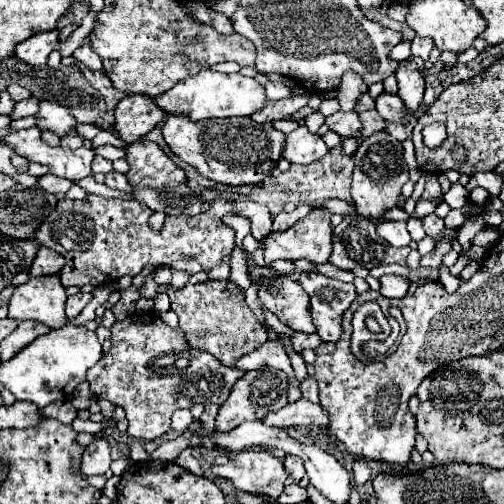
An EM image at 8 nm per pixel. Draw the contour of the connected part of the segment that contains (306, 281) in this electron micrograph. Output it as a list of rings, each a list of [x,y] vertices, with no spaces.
[[[301,274],[299,282],[311,296],[311,318],[317,334],[325,342],[335,342],[343,334],[343,312],[357,298],[355,286],[321,274]]]

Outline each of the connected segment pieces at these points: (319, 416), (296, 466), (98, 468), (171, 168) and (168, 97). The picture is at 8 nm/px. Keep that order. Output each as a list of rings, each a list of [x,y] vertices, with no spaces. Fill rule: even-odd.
[[[301,398],[277,412],[269,412],[265,418],[261,418],[261,422],[271,428],[287,430],[289,426],[325,426],[327,416],[319,404],[311,404],[309,400]]]
[[[285,456],[285,470],[287,470],[287,474],[295,480],[295,484],[299,484],[299,486],[307,486],[309,484],[309,476],[307,476],[307,472],[305,472],[305,468],[303,468],[303,460],[299,458],[299,456]]]
[[[103,432],[97,434],[97,438],[87,446],[85,454],[83,454],[83,464],[81,464],[81,472],[85,476],[101,476],[109,470],[111,464],[111,456],[109,456],[111,448],[103,438]]]
[[[137,140],[125,148],[131,170],[125,174],[133,188],[167,188],[185,184],[187,174],[155,142]]]
[[[201,70],[195,76],[189,76],[181,82],[177,82],[169,92],[155,96],[155,102],[167,112],[167,114],[181,114],[197,120],[207,118],[231,118],[231,116],[253,116],[255,112],[263,110],[265,106],[265,88],[255,80],[247,78],[241,72],[235,74],[221,74],[215,70]]]

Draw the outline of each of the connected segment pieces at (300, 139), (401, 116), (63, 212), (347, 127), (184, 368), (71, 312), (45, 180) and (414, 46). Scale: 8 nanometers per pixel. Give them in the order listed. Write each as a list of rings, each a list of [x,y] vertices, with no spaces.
[[[299,126],[287,136],[283,158],[295,164],[311,164],[315,160],[321,160],[329,152],[327,144],[321,140],[321,136],[311,134],[305,126]]]
[[[383,92],[377,102],[377,112],[381,114],[383,120],[391,122],[391,124],[401,124],[401,126],[411,126],[411,114],[405,112],[405,104],[399,96],[395,94],[389,94],[389,92]]]
[[[89,194],[89,198],[87,200],[71,200],[71,198],[63,198],[63,200],[59,200],[57,202],[57,208],[55,208],[55,212],[53,212],[53,216],[49,216],[49,220],[45,220],[45,224],[41,224],[41,228],[37,230],[37,242],[41,244],[41,246],[47,246],[47,248],[51,248],[51,250],[55,250],[55,252],[59,252],[63,258],[65,258],[65,266],[61,268],[61,272],[59,272],[59,278],[61,278],[61,284],[67,288],[67,286],[85,286],[85,284],[91,284],[91,286],[101,286],[101,284],[111,284],[111,282],[115,282],[115,280],[119,280],[121,276],[137,276],[137,274],[141,274],[147,266],[153,266],[153,268],[159,268],[159,266],[171,266],[171,262],[175,262],[175,260],[181,260],[181,258],[195,258],[201,266],[203,266],[203,270],[205,272],[211,272],[215,266],[219,266],[221,262],[223,262],[223,258],[225,256],[229,256],[233,250],[235,250],[235,230],[233,228],[229,228],[227,224],[223,224],[223,217],[229,213],[236,214],[237,212],[229,212],[231,210],[232,203],[226,202],[224,199],[219,199],[216,201],[205,214],[197,214],[197,216],[167,216],[165,218],[165,222],[163,222],[163,228],[161,230],[153,230],[151,226],[149,226],[149,218],[151,218],[151,210],[149,208],[145,208],[145,204],[141,204],[141,202],[137,202],[137,200],[119,200],[119,198],[111,198],[111,200],[107,200],[107,198],[101,198],[101,196],[93,196],[93,194]]]
[[[341,110],[337,114],[333,114],[333,116],[329,116],[327,124],[337,134],[357,134],[359,126],[361,126],[361,122],[359,122],[359,118],[357,118],[355,112],[347,112],[345,114]]]
[[[131,314],[121,322],[115,322],[111,328],[111,350],[87,370],[87,382],[95,398],[111,400],[117,406],[123,406],[129,420],[129,434],[143,440],[155,440],[171,426],[171,414],[177,408],[191,408],[193,404],[215,402],[221,404],[229,396],[229,388],[245,372],[237,368],[227,368],[217,362],[209,352],[199,352],[189,348],[181,330],[171,330],[157,314]]]
[[[79,292],[79,294],[75,294],[75,296],[69,296],[67,298],[67,306],[65,306],[65,314],[69,316],[69,318],[73,318],[73,316],[77,316],[83,308],[85,308],[85,304],[91,300],[91,294],[85,294],[85,292]]]
[[[45,174],[43,178],[39,178],[39,186],[45,188],[49,194],[59,194],[59,196],[63,196],[63,194],[67,194],[67,192],[71,190],[73,182],[55,178],[55,176],[51,176],[51,174]]]
[[[417,36],[411,41],[411,54],[427,61],[433,47],[434,42],[431,38]]]

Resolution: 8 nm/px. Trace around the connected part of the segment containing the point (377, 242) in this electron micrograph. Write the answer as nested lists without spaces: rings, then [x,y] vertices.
[[[347,216],[339,226],[335,226],[333,230],[333,254],[329,258],[329,262],[337,268],[345,268],[345,270],[353,270],[357,266],[365,266],[367,270],[375,268],[375,266],[383,266],[383,264],[401,264],[407,266],[407,254],[411,252],[411,248],[395,248],[391,244],[385,244],[385,240],[381,240],[381,236],[377,234],[375,226],[369,224],[369,220],[361,220],[361,216]]]

